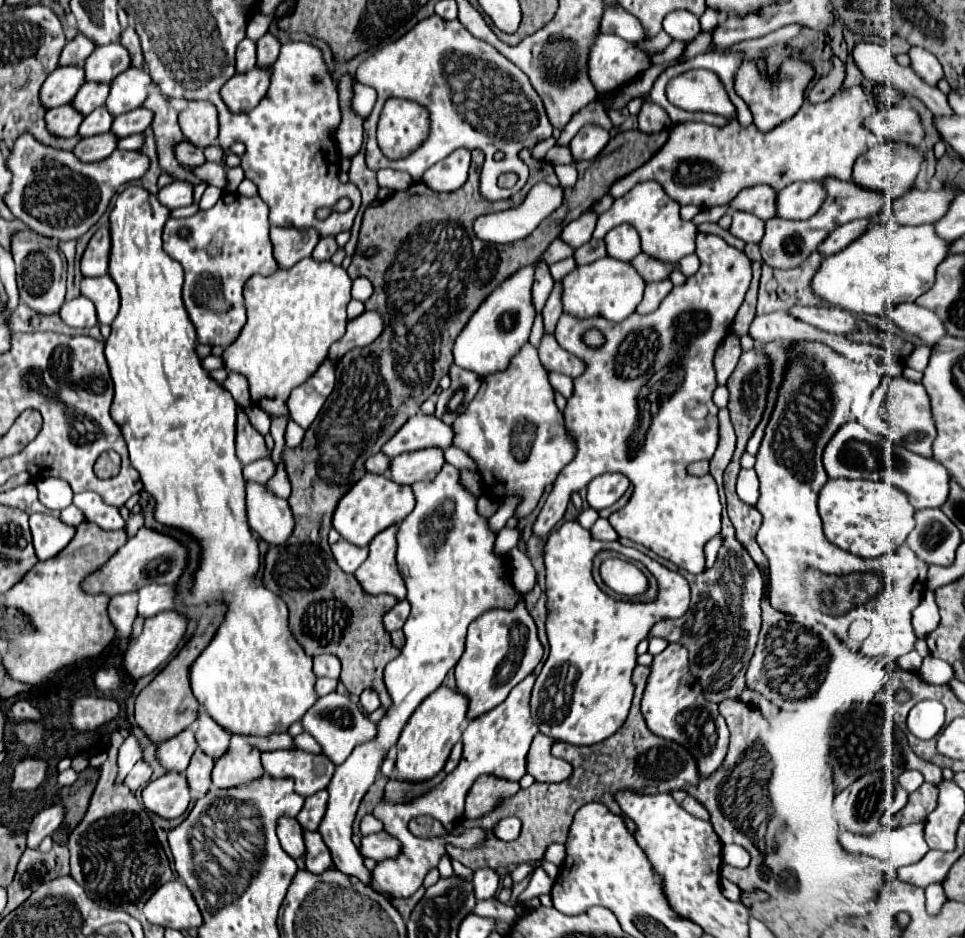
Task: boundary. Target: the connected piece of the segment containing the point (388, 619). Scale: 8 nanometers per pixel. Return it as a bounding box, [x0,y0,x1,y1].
[382,600,410,632]

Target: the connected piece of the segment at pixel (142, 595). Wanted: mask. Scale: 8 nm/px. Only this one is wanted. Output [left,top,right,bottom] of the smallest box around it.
[138,586,174,618]

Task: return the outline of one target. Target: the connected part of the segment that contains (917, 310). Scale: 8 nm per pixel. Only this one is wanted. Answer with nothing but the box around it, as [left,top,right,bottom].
[882,302,946,344]

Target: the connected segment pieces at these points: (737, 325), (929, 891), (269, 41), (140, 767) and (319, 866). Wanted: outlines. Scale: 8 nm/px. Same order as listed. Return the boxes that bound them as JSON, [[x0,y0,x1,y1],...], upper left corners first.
[[732,262,760,336],[925,883,947,915],[256,34,280,68],[124,760,152,790],[304,832,332,874]]

